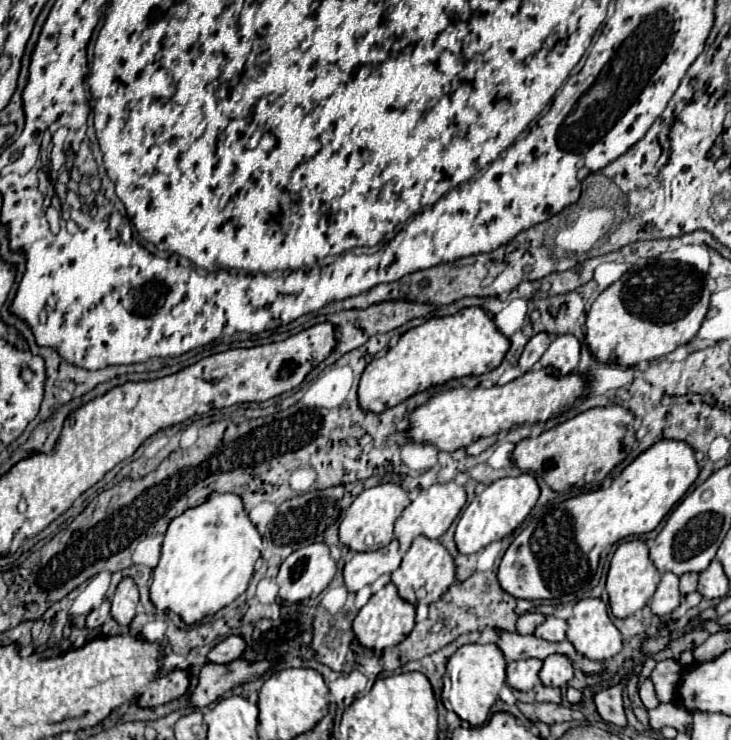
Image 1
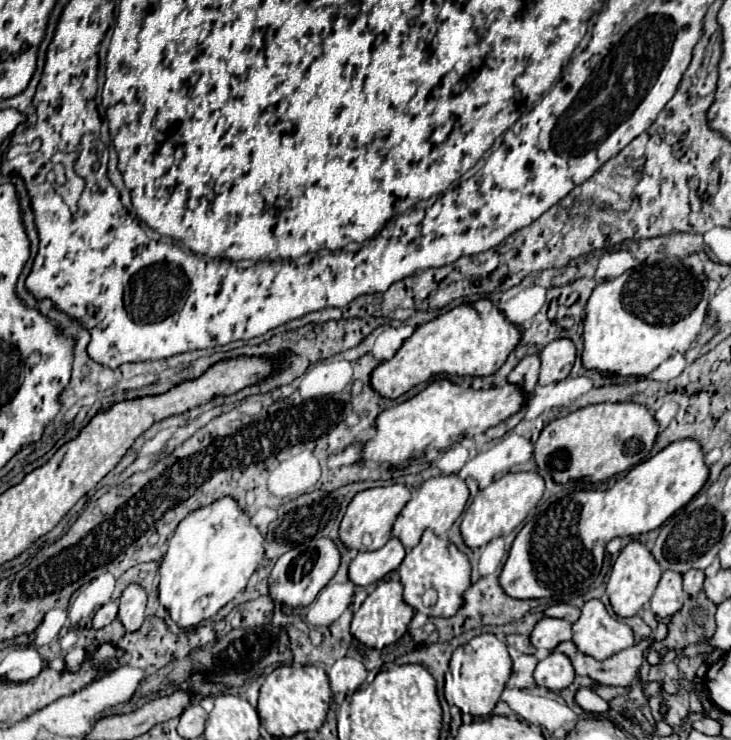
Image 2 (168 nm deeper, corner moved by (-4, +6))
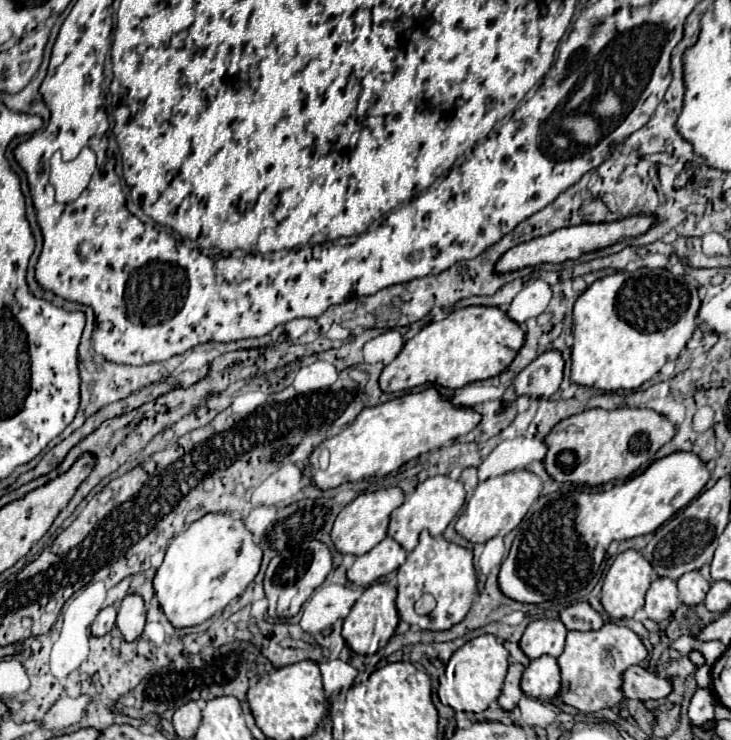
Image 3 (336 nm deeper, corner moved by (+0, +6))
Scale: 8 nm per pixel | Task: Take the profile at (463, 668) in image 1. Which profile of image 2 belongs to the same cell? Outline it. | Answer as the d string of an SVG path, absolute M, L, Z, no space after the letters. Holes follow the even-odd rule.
M479 634L453 652L449 670L445 674L444 696L449 705L461 708L464 714L487 716L499 702L499 696L509 676L511 676L511 658L505 642L501 642L495 634Z

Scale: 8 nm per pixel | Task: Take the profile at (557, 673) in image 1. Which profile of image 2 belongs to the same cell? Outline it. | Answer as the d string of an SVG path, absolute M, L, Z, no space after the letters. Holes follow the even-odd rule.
M551 652L547 658L543 658L535 672L533 672L535 684L541 688L549 688L549 690L565 690L567 686L573 684L575 678L575 670L571 660L561 654L561 652Z

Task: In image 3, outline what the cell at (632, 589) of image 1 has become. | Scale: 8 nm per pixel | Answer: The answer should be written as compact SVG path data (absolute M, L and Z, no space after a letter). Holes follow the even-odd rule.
M625 550L621 552L615 562L611 564L605 580L603 580L603 588L601 588L601 604L605 608L605 612L613 618L613 620L621 620L621 618L633 618L633 614L643 608L645 604L645 592L649 588L649 584L653 582L653 568L649 564L649 560L639 552L639 550Z

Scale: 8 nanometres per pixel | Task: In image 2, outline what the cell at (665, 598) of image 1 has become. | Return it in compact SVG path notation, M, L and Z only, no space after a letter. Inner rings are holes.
M663 572L659 586L651 598L651 612L659 618L669 618L681 610L687 594L681 588L681 574L679 572Z

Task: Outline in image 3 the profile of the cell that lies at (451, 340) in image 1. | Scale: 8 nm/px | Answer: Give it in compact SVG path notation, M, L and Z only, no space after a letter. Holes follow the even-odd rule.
M467 306L467 308L459 308L453 310L447 318L439 320L439 322L431 322L427 324L419 334L415 334L411 340L405 342L403 350L399 352L399 356L387 364L379 376L379 386L383 392L401 392L401 390L409 390L427 382L437 382L441 386L447 388L461 388L469 382L477 382L477 380L485 380L491 376L501 374L511 360L515 358L515 354L519 352L519 348L523 346L523 330L519 328L517 322L513 322L511 318L507 318L507 314L501 308L495 306Z

